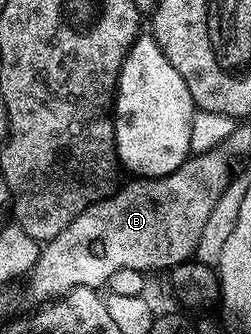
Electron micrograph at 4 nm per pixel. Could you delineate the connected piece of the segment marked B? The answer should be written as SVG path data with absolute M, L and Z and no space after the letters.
M217 146L197 151L165 176L129 179L129 184L121 183L111 196L82 210L62 234L41 247L36 265L27 273L33 305L55 300L78 286L103 289L110 274L123 268L151 274L193 259L210 212L234 172L224 150Z

